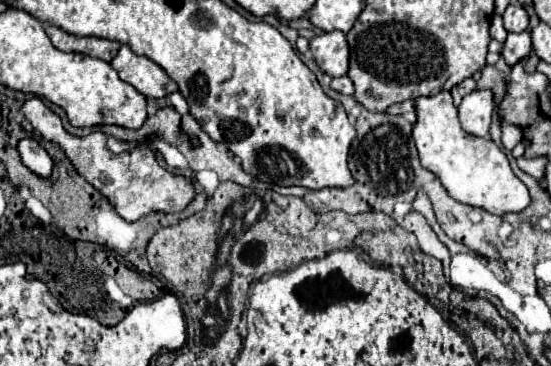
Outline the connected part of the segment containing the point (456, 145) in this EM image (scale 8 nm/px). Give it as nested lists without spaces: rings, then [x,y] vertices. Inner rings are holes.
[[[441,91],[433,97],[415,99],[415,113],[417,121],[413,125],[413,141],[421,167],[431,171],[453,199],[495,215],[519,213],[529,205],[529,191],[513,175],[507,155],[491,139],[475,137],[461,129],[451,93]]]

